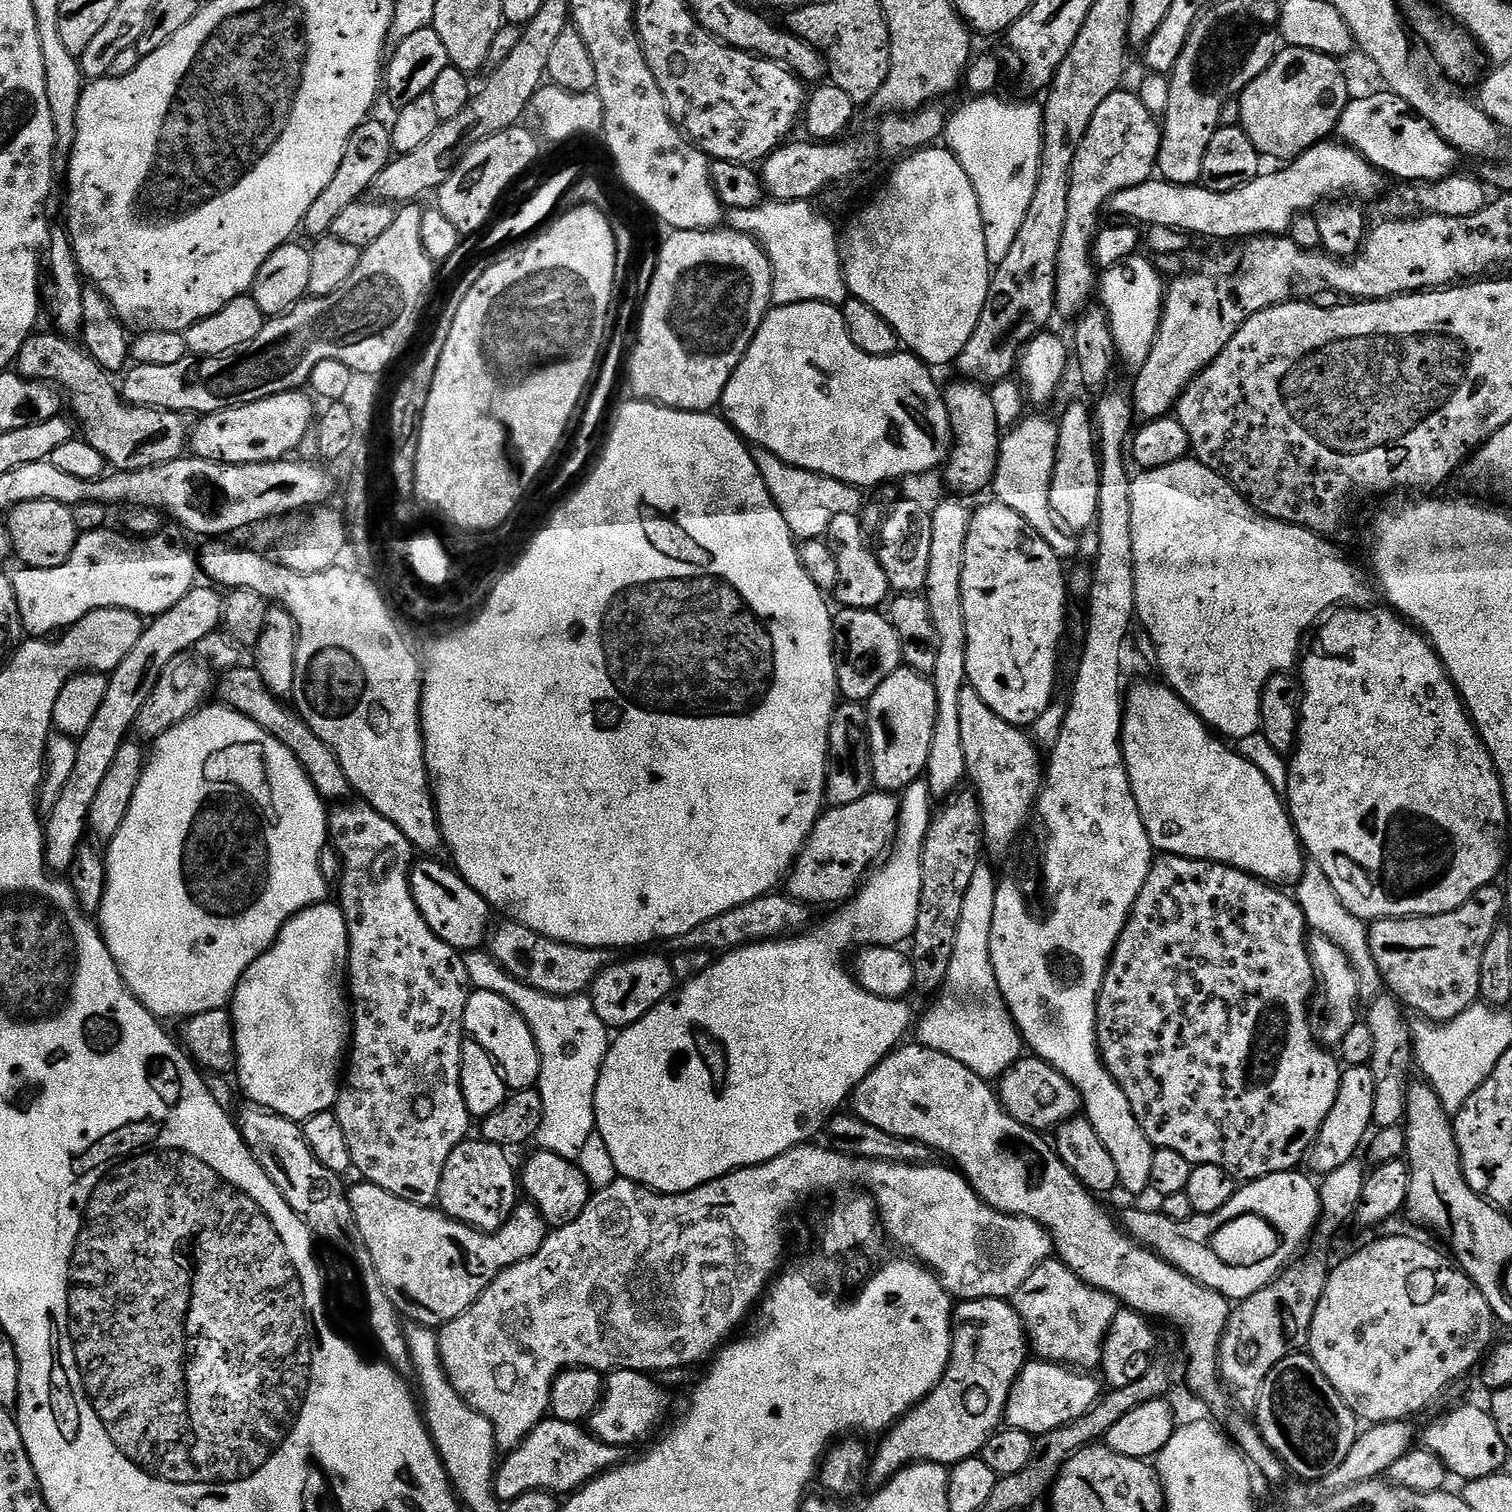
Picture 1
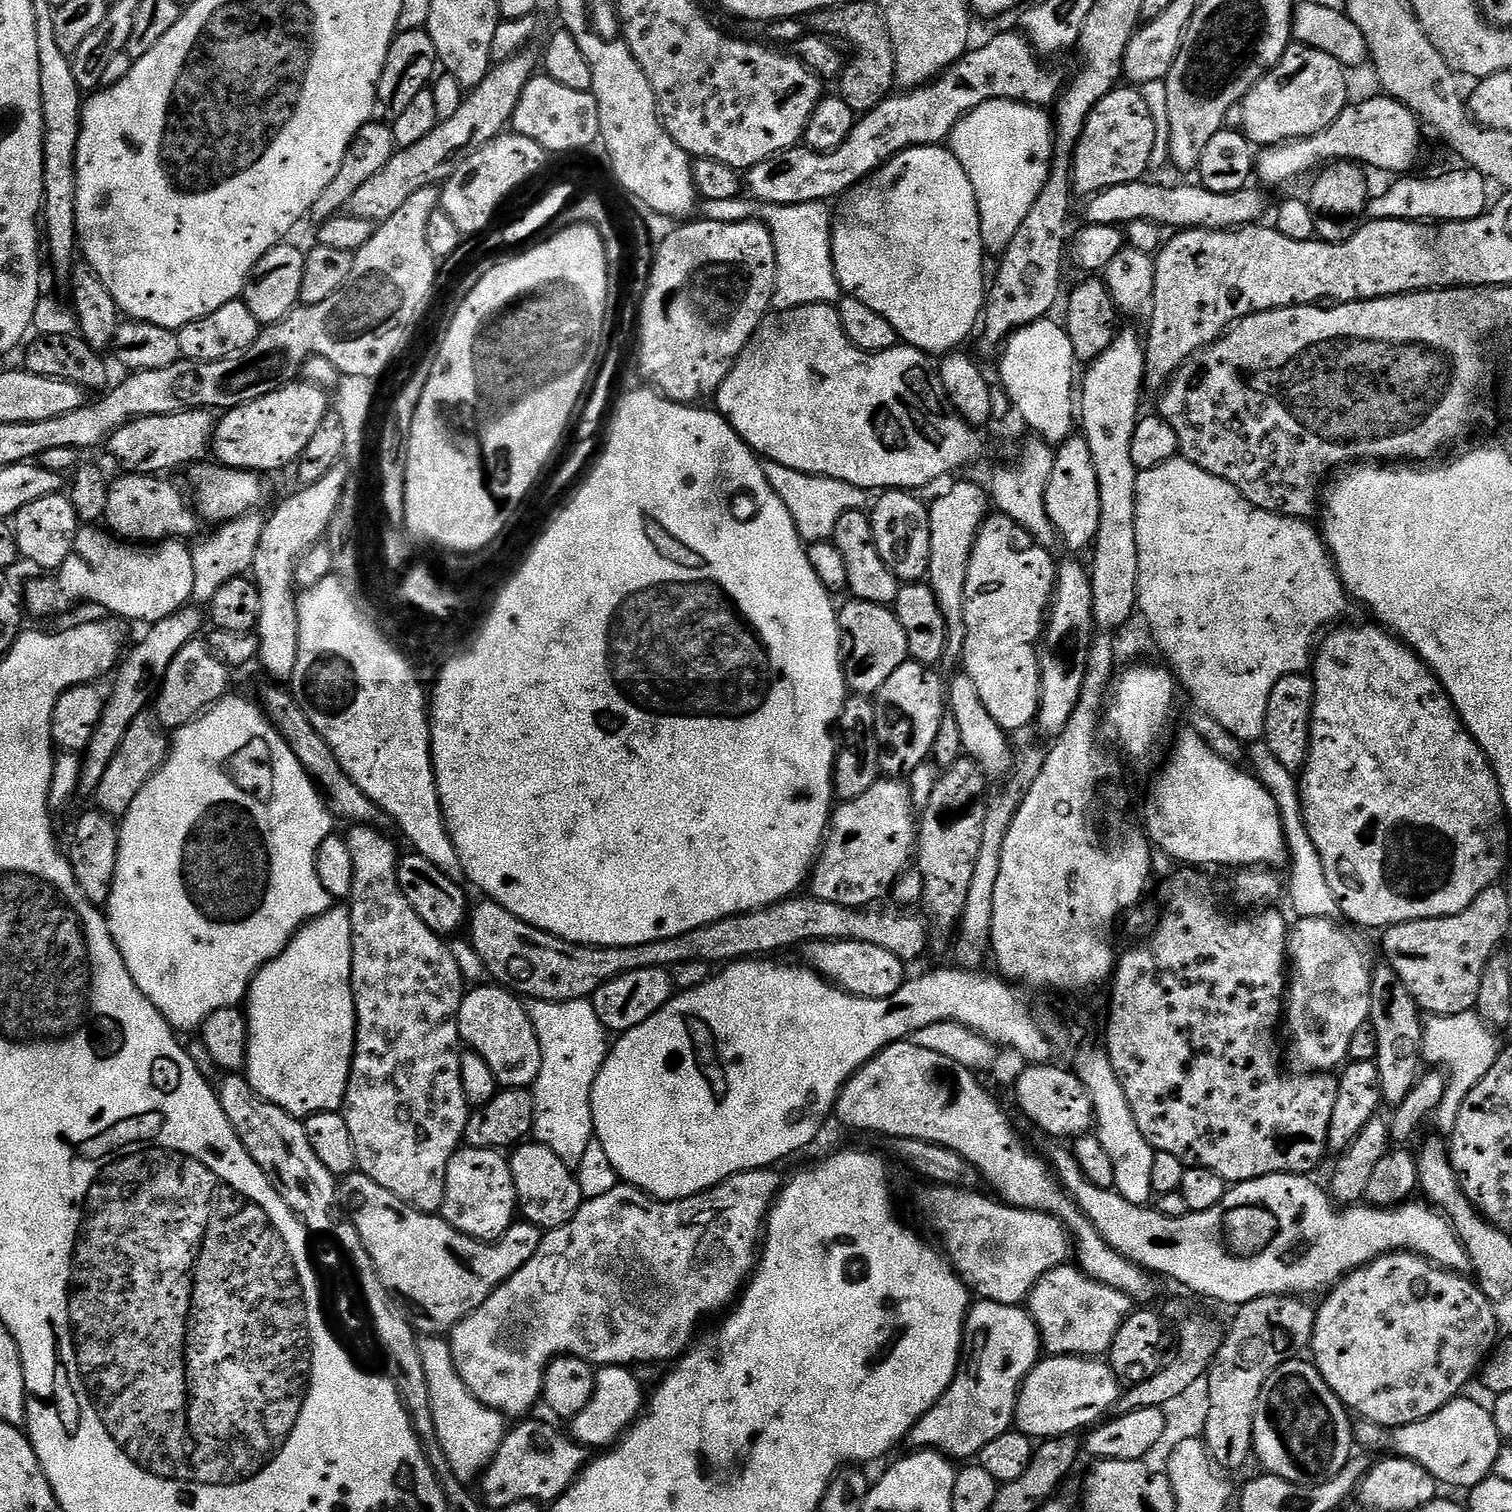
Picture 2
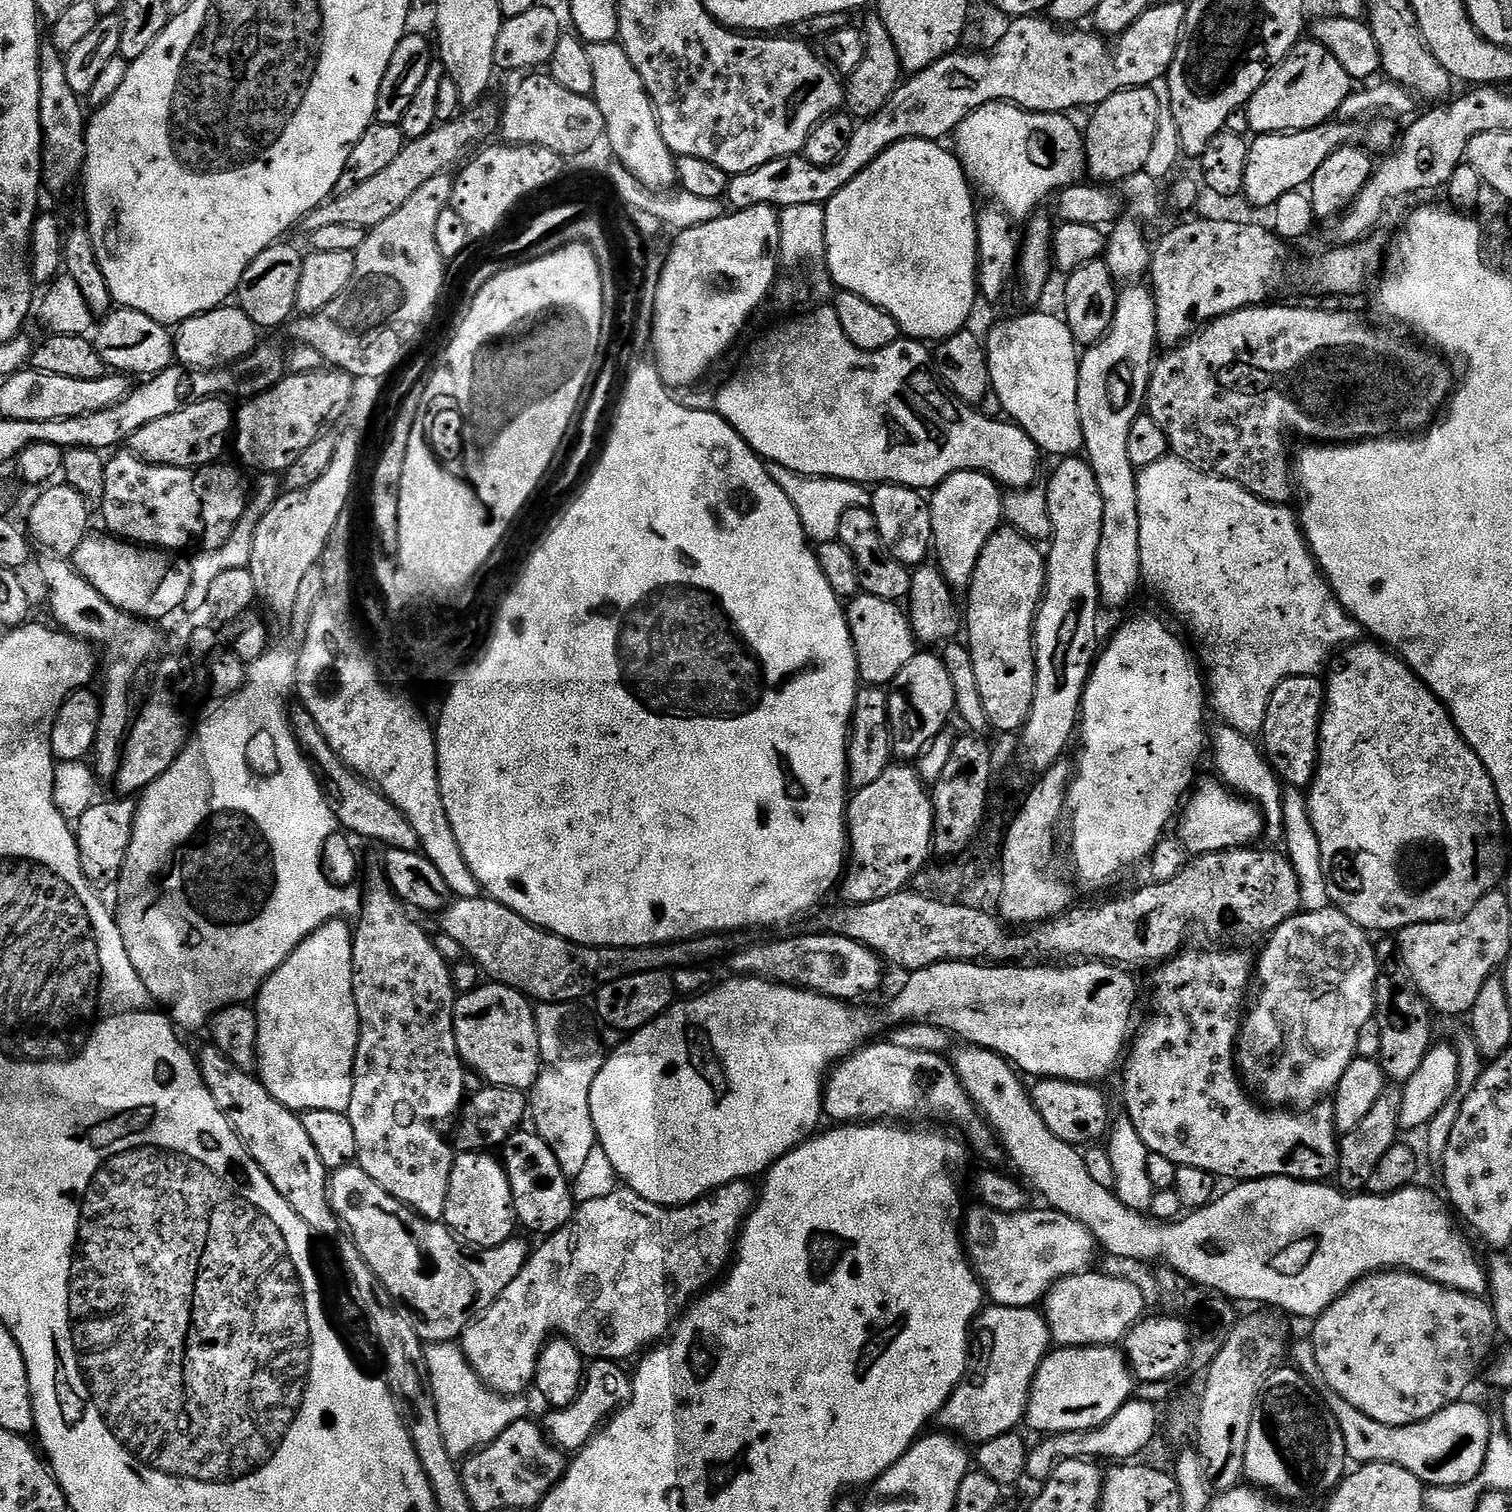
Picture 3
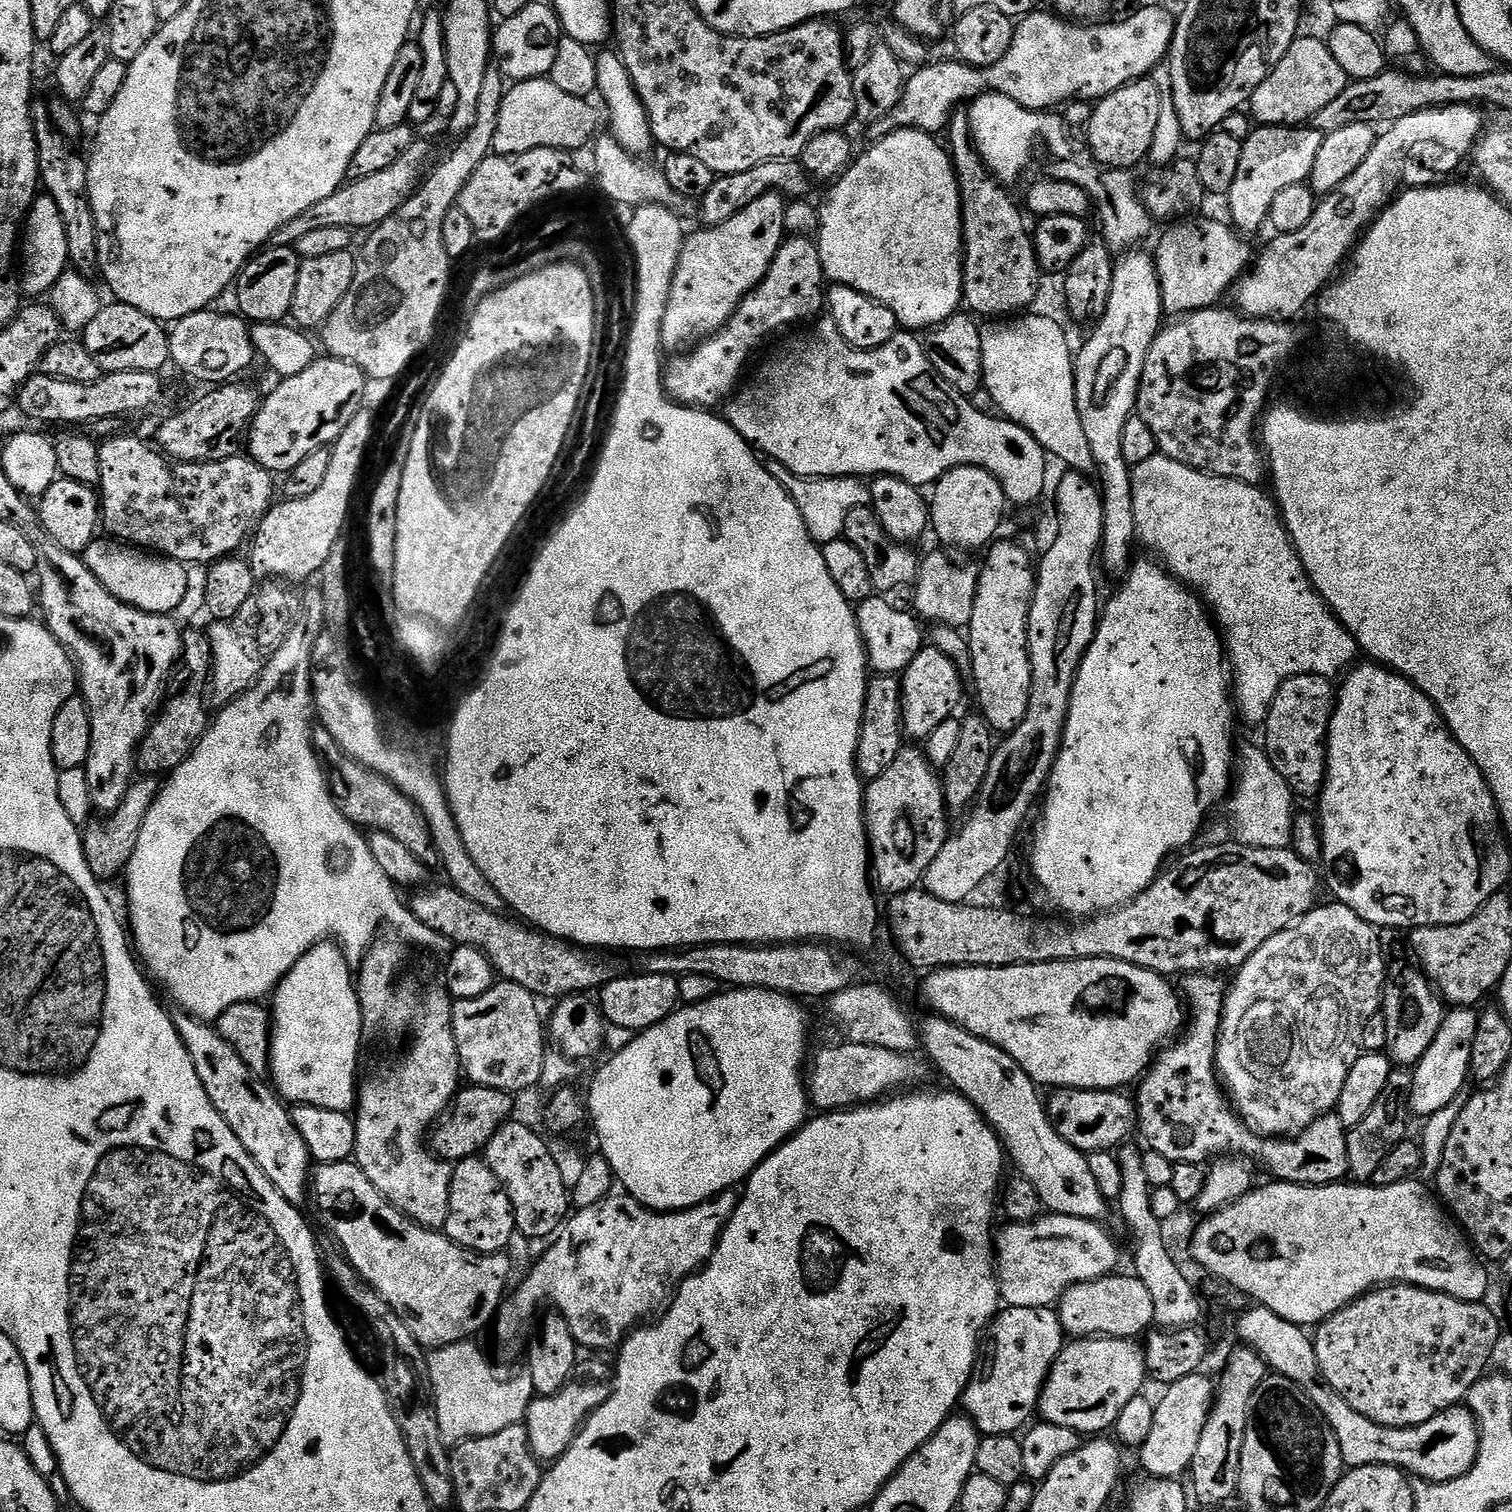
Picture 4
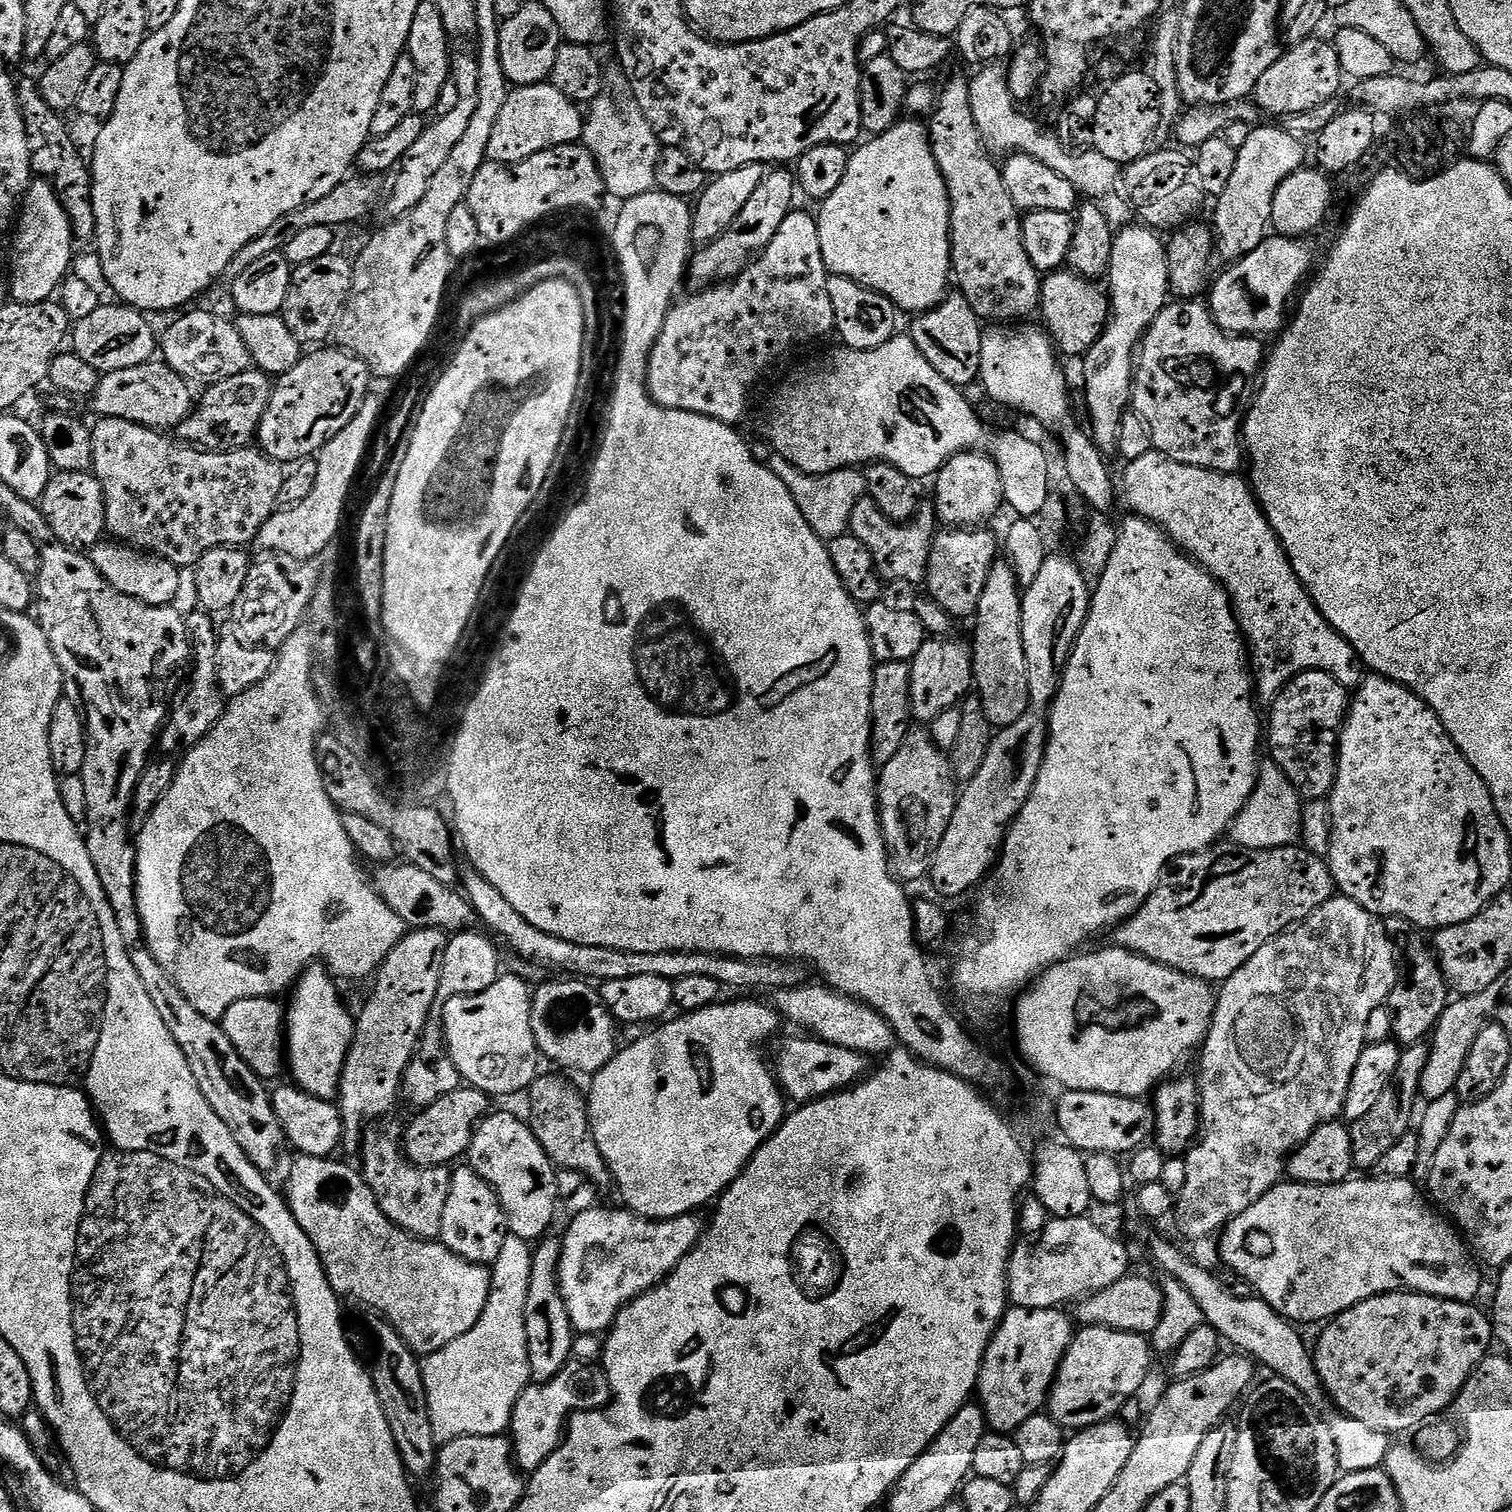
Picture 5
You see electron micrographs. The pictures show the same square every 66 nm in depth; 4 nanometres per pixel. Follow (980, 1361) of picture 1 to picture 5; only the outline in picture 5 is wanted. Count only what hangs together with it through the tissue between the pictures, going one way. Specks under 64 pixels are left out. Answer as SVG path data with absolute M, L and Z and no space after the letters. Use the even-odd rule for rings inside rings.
M1015 1306L1009 1307L1005 1312L988 1344L984 1360L980 1364L980 1377L976 1379L978 1403L984 1410L984 1419L991 1431L1001 1434L1015 1433L1022 1426L1022 1422L1032 1420L1045 1411L1052 1383L1056 1381L1060 1363L1074 1335L1073 1317L1066 1313L1067 1311L1059 1308L1030 1310Z

